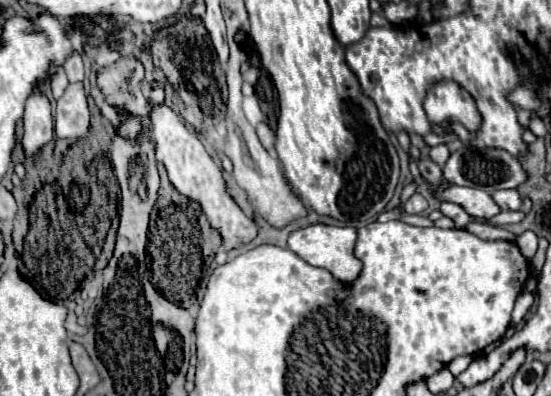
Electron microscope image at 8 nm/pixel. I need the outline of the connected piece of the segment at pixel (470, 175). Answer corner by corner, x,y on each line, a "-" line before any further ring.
455,145
451,147
451,155
443,167
443,175
447,181
453,181
455,185
465,185
465,187
475,187
475,189
485,189
487,193
495,193
499,189
517,189
529,179
529,173
523,169
521,161
495,147
485,147
485,145

